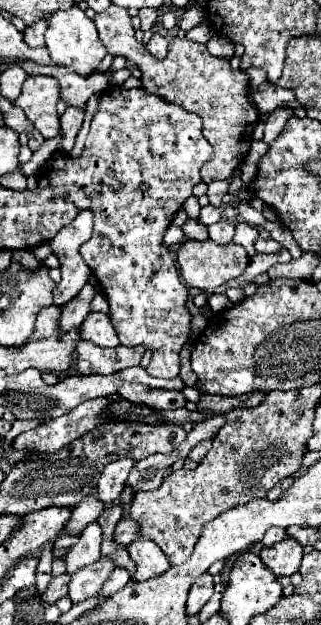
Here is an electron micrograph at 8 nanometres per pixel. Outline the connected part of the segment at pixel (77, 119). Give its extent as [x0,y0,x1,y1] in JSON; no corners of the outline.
[56,106,84,154]

